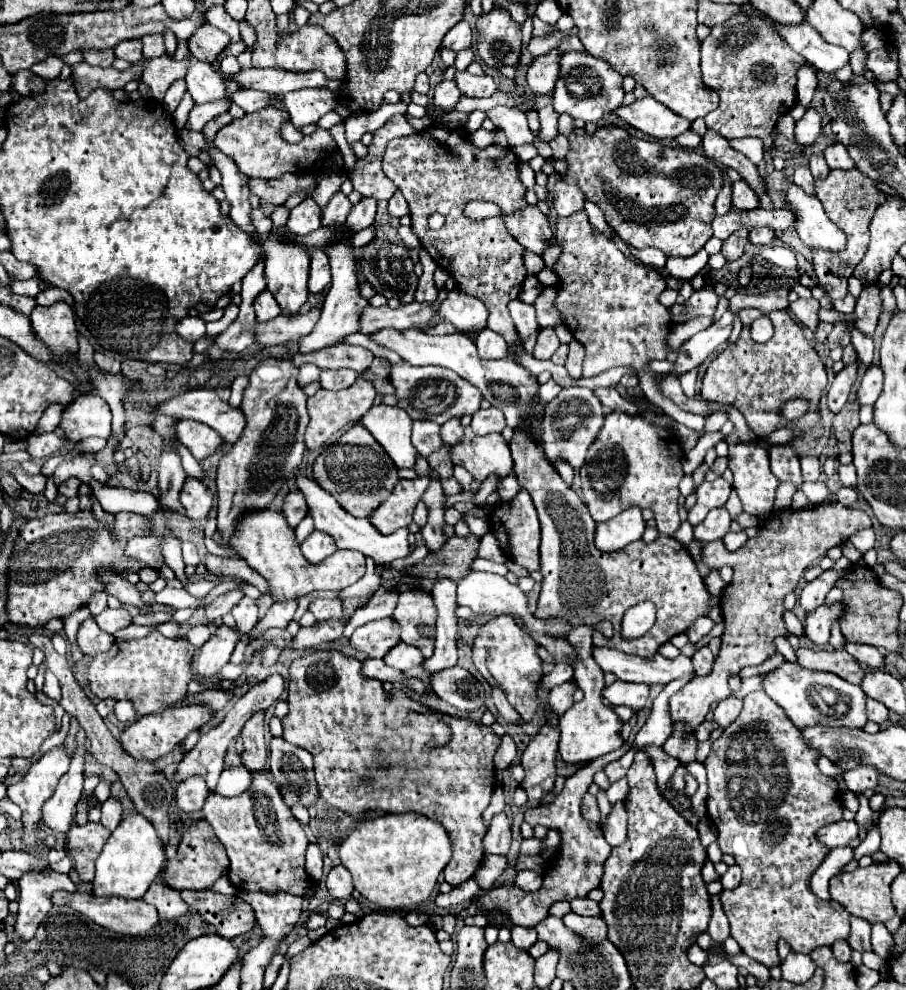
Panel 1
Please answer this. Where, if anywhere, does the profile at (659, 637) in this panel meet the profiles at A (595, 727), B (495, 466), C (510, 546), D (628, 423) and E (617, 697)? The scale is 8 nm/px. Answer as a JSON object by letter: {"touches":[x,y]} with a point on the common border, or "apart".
{"A":{"touches":[584,623]},"B":{"touches":[511,456]},"C":{"touches":[539,524]},"D":{"touches":[588,510]},"E":"apart"}

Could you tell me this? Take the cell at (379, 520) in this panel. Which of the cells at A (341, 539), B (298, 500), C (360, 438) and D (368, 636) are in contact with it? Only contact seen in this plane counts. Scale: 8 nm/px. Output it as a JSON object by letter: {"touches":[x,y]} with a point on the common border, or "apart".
{"A":{"touches":[382,532]},"B":"apart","C":{"touches":[385,499]},"D":"apart"}

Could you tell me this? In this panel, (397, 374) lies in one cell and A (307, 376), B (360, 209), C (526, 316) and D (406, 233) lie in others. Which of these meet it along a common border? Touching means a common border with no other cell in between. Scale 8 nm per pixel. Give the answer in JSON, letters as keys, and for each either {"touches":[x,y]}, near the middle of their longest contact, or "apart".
{"A":"apart","B":"apart","C":"apart","D":"apart"}

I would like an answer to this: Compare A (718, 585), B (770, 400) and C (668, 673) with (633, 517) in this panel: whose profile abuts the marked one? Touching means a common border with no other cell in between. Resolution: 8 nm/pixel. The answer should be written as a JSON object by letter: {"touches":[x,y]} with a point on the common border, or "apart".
{"A":"apart","B":"apart","C":"apart"}

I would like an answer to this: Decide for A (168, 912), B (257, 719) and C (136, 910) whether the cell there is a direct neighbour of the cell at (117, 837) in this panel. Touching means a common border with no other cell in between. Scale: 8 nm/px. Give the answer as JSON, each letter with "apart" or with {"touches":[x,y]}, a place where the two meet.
{"A":{"touches":[148,887]},"B":"apart","C":{"touches":[116,896]}}

